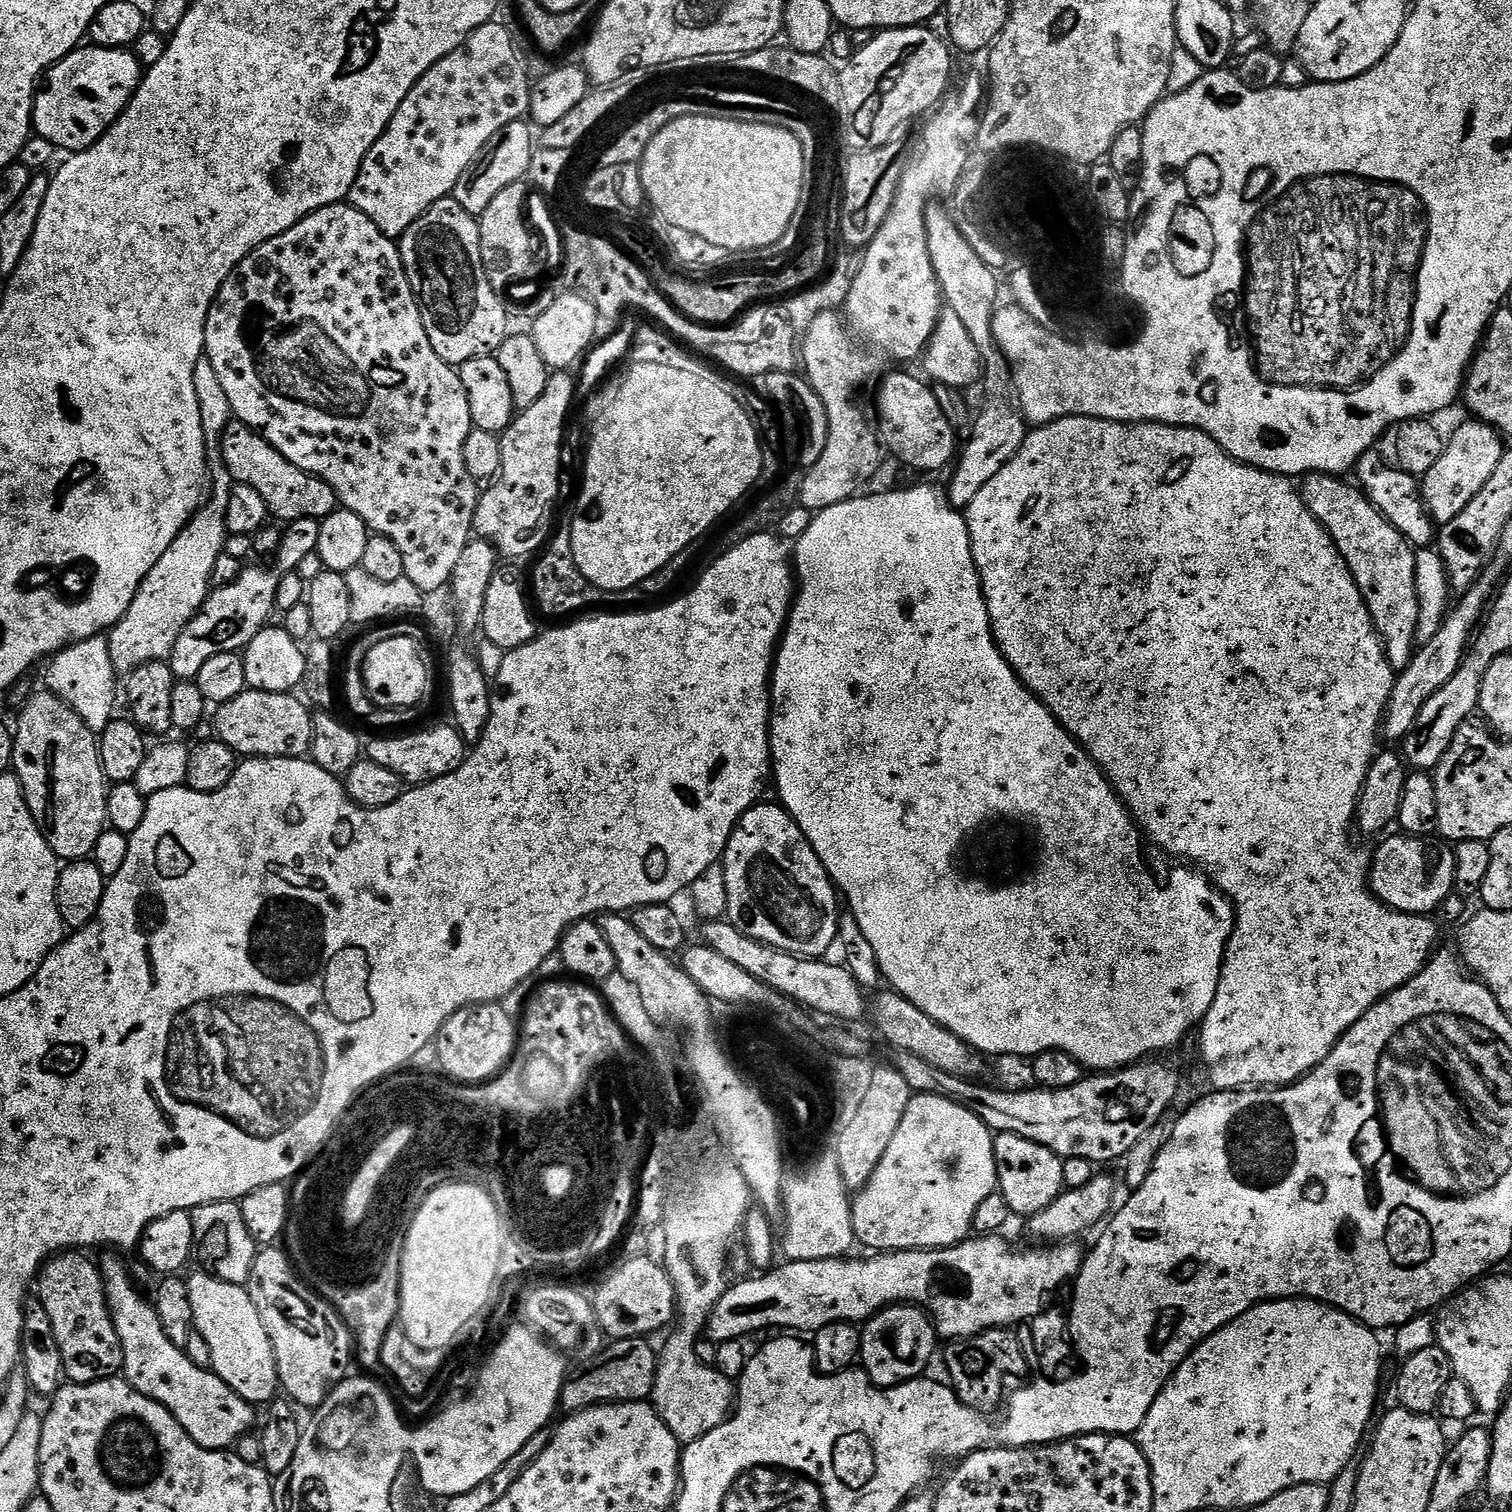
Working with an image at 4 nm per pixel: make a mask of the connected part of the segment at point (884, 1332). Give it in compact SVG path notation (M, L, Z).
M894 1304L883 1308L863 1325L860 1334L860 1359L863 1371L878 1388L893 1388L908 1380L923 1377L936 1352L936 1326L931 1316L915 1304Z

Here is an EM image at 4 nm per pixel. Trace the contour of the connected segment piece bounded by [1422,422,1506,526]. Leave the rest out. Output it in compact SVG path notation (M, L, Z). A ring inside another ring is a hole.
M1471 423L1462 425L1453 434L1452 441L1448 440L1443 445L1440 457L1422 476L1423 506L1428 516L1440 526L1449 524L1462 512L1466 502L1470 502L1470 498L1478 494L1478 490L1482 488L1486 478L1490 478L1490 474L1494 472L1494 466L1498 464L1506 451L1505 445L1502 446L1495 440L1497 439L1495 435L1487 436L1483 432L1485 429L1479 423Z

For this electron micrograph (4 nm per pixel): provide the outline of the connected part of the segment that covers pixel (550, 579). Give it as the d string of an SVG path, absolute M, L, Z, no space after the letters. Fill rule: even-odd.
M567 530L558 532L549 539L542 555L539 557L541 560L532 568L532 592L530 588L530 596L538 612L538 607L540 607L541 613L539 612L539 615L541 617L543 617L542 615L553 616L556 619L553 621L564 622L569 618L617 616L627 612L639 612L645 607L643 591L640 588L614 590L613 592L595 588L580 573L580 566L574 562L570 534Z

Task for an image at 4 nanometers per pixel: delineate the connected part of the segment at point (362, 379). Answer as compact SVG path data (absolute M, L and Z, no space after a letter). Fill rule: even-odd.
M347 202L331 204L311 212L293 228L278 234L278 238L270 238L270 242L255 248L228 275L208 311L204 356L210 366L214 366L218 382L222 382L231 415L239 423L258 432L286 462L323 481L336 497L339 507L356 514L368 527L369 533L385 536L401 552L405 573L440 572L442 581L448 582L451 579L456 561L473 535L472 512L476 509L478 499L477 489L472 489L473 481L468 478L460 480L460 476L465 475L464 443L474 430L470 404L457 369L438 358L438 354L434 354L434 346L430 346L430 338L426 338L420 303L416 301L400 257L400 249L393 237L382 234L382 230L378 230L378 226L374 226L366 214Z

